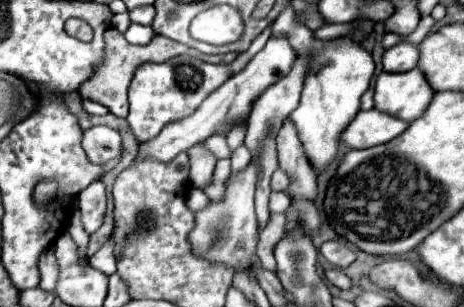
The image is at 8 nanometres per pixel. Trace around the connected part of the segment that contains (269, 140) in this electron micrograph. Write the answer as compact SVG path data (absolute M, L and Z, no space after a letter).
M297 58L293 70L289 72L289 76L285 76L285 80L279 80L277 84L273 84L273 88L267 88L259 100L253 104L253 112L249 116L249 124L247 124L247 136L245 136L245 146L249 148L249 152L253 154L255 162L257 162L257 190L255 190L255 210L257 210L257 222L261 224L261 228L265 228L267 220L269 220L269 194L271 194L271 174L279 168L279 156L277 156L277 132L281 128L281 124L289 118L289 114L297 108L299 104L299 94L301 94L301 86L303 86L303 76L307 72L307 60L305 58Z

